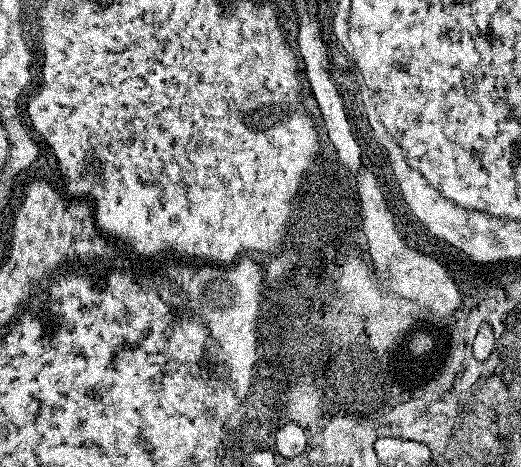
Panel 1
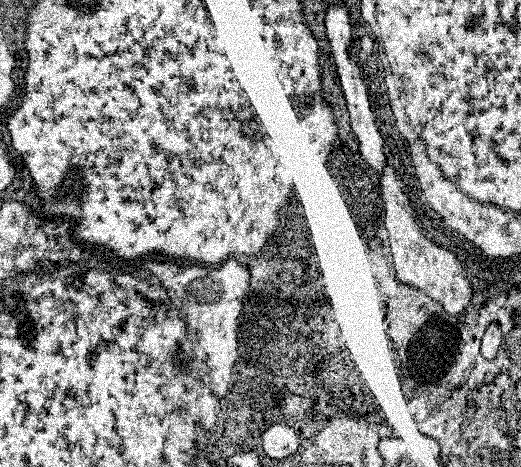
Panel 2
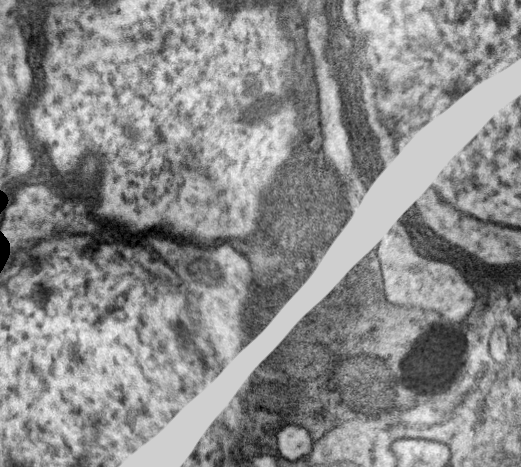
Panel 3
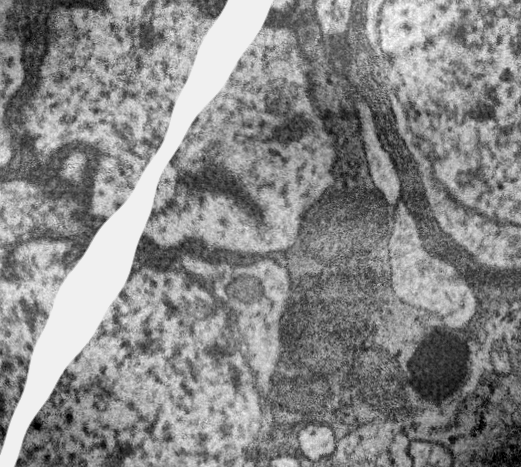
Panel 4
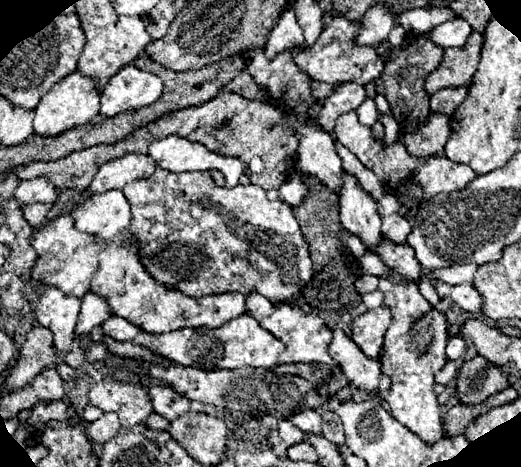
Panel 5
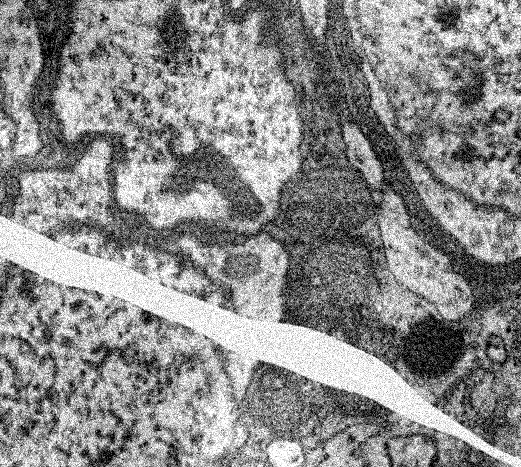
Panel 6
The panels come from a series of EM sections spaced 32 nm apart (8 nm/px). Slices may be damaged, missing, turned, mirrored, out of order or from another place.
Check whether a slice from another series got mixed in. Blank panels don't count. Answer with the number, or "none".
5

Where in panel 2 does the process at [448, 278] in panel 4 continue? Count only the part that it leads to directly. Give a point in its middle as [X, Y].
[418, 262]

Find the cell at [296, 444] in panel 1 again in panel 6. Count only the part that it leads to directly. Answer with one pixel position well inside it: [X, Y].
[285, 456]

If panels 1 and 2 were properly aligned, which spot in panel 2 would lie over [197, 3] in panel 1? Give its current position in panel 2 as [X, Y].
[185, 8]

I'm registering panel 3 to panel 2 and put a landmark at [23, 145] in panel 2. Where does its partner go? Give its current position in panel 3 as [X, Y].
[44, 135]

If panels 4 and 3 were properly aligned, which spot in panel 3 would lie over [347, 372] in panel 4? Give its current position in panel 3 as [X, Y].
[328, 378]

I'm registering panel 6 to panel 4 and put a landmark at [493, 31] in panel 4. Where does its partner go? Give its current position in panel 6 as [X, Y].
[483, 16]

